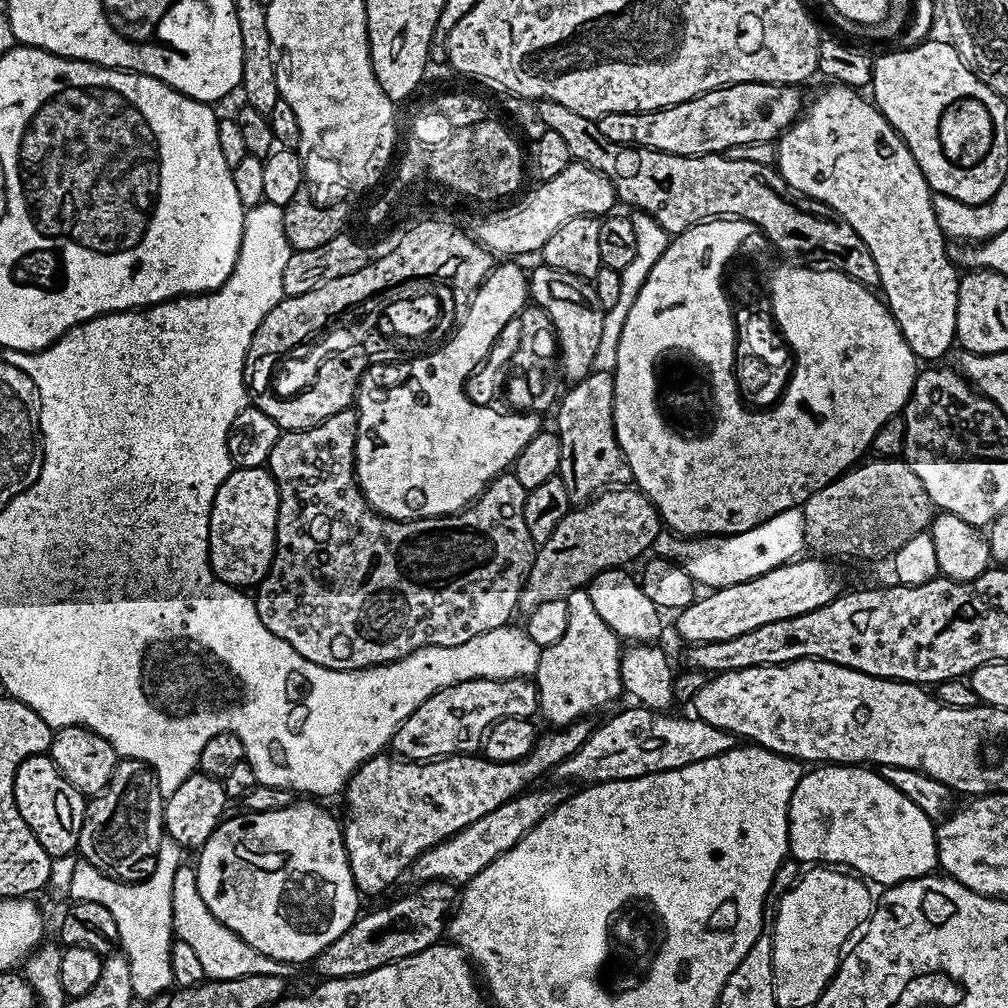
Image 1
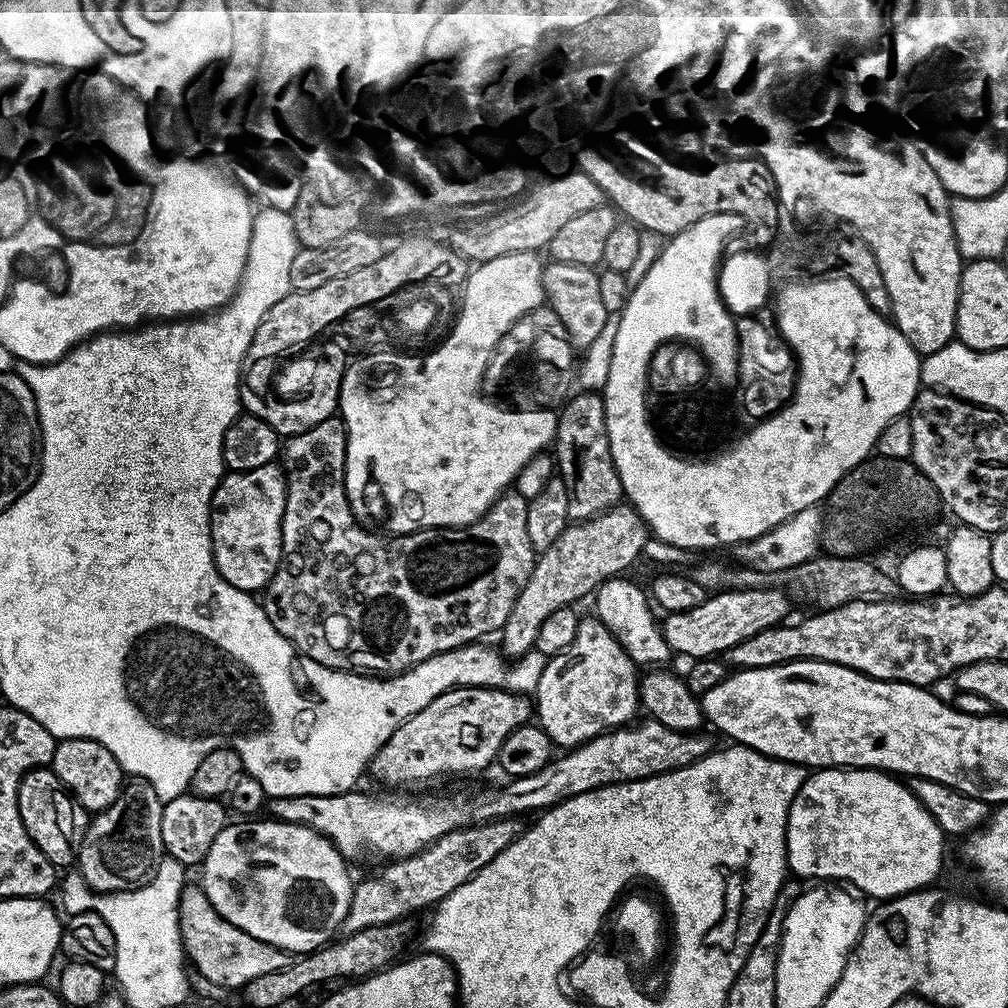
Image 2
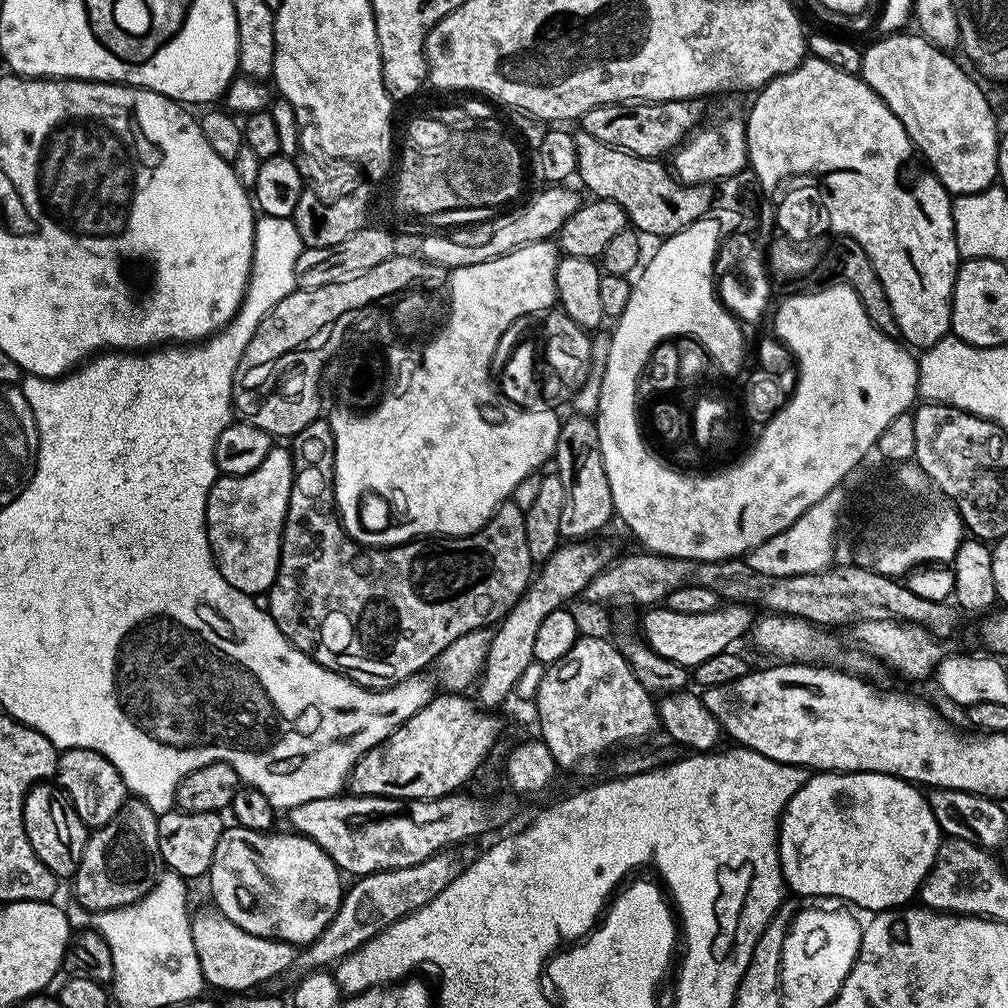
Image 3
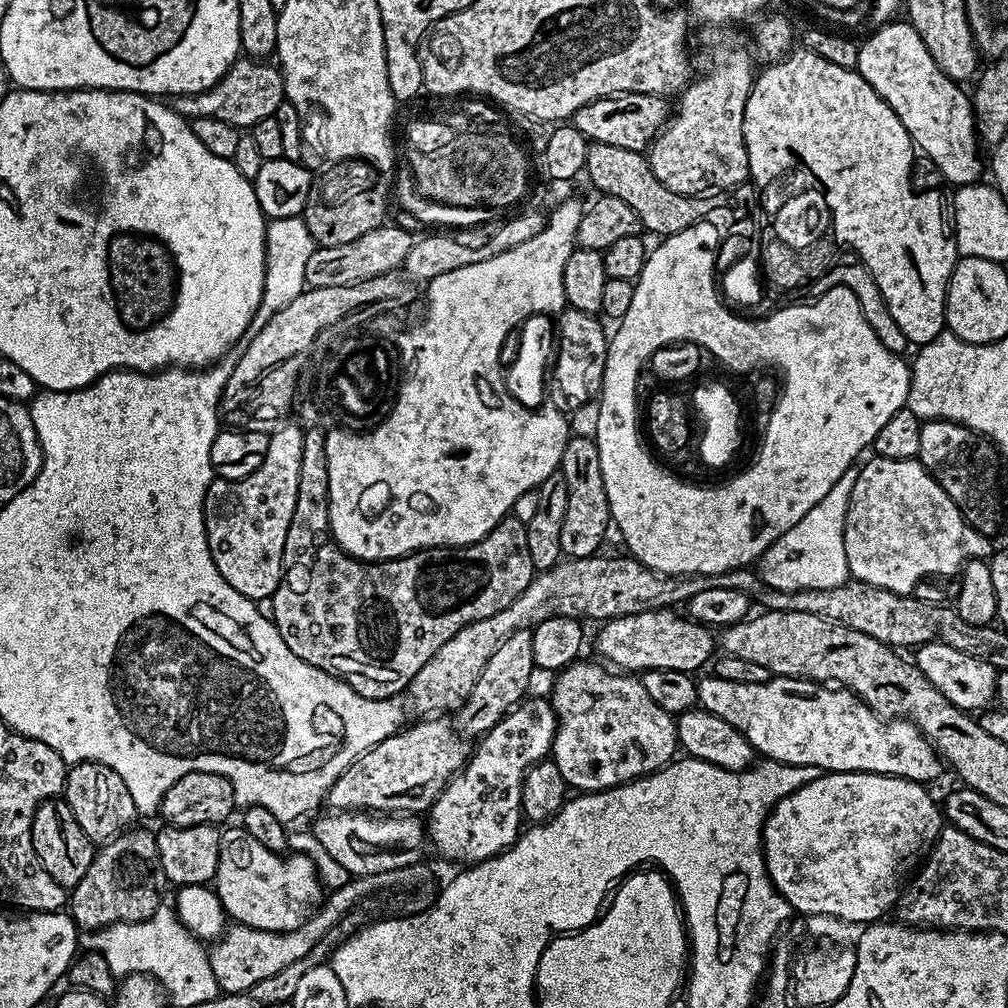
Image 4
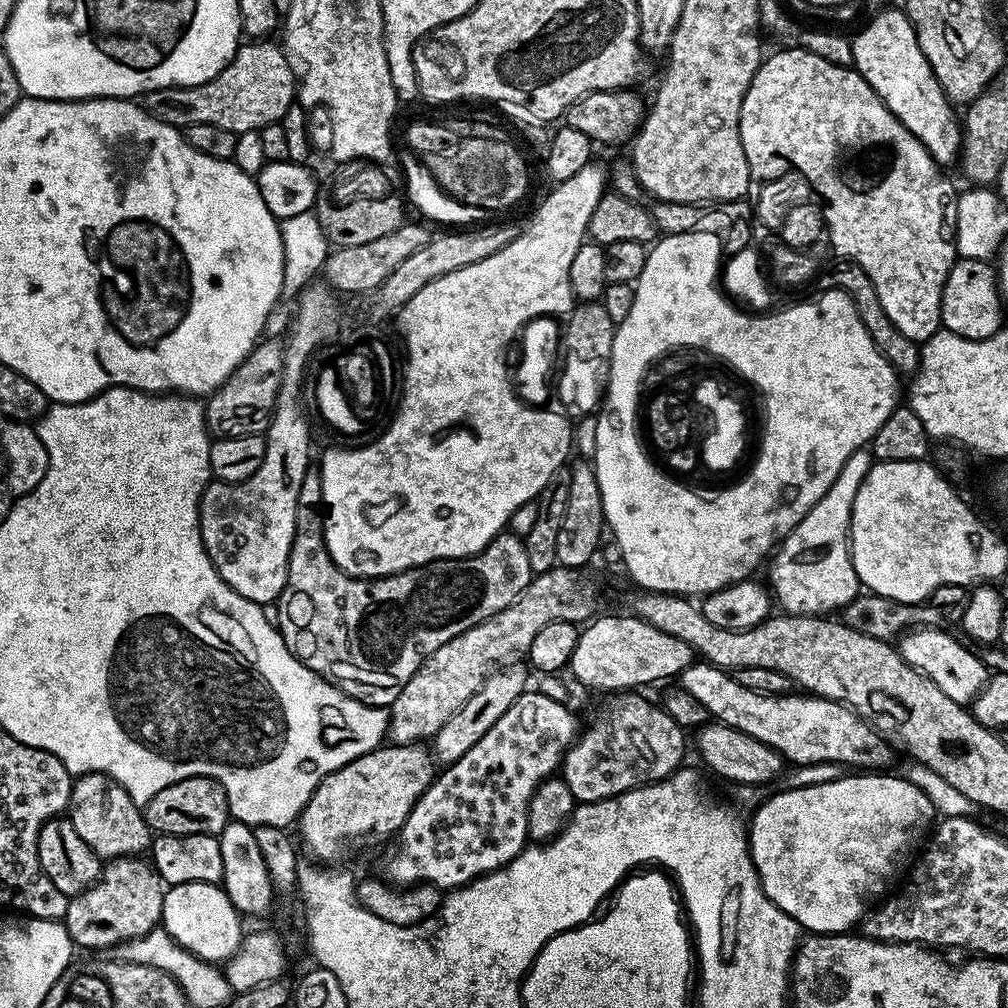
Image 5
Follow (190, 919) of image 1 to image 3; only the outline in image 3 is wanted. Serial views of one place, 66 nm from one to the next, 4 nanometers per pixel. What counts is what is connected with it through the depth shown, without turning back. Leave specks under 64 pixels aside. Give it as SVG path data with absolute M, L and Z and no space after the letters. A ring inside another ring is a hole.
M218 910L212 912L195 913L192 916L192 938L194 940L194 950L198 950L198 962L202 966L205 985L221 988L224 994L247 993L255 984L260 984L263 980L272 980L279 972L291 969L296 962L297 945L287 944L285 940L269 940L267 936L255 936L242 926L230 922Z

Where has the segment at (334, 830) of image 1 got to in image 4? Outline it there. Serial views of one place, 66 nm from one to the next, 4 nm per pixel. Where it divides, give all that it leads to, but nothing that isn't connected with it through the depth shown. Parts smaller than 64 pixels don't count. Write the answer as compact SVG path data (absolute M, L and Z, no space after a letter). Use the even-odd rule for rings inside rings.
M243 827L227 828L220 833L218 870L214 881L214 891L225 913L235 923L267 932L293 932L311 920L321 903L315 862L308 856L290 856L291 854L283 856L279 852L271 852L266 846L262 846L257 838L245 832Z

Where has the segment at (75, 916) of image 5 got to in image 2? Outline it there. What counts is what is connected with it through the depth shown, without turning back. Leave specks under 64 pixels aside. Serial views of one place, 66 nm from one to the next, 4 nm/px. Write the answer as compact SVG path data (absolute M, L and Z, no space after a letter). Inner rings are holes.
M132 778L108 808L95 813L84 830L78 871L94 892L129 892L148 883L166 853L162 842L162 797L147 782Z

